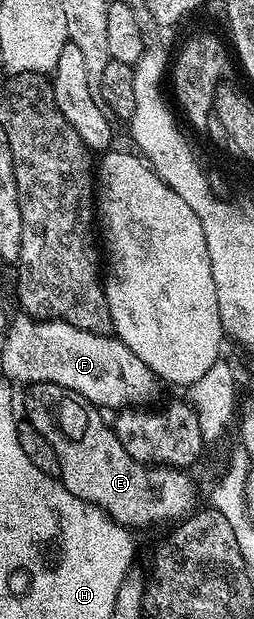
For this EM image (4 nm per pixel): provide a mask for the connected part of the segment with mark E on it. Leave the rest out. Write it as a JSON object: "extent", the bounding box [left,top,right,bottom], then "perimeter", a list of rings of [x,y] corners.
{"extent":[24,382,193,528],"perimeter":[[[34,382],[25,394],[24,417],[55,448],[55,456],[59,456],[59,477],[61,482],[79,500],[100,506],[106,514],[115,519],[120,526],[136,528],[149,526],[152,522],[176,523],[193,513],[193,482],[184,469],[175,466],[151,466],[127,456],[127,448],[119,444],[117,434],[112,425],[105,422],[106,415],[93,403],[87,401],[79,392],[71,392],[71,388],[63,388],[54,382]]]}

